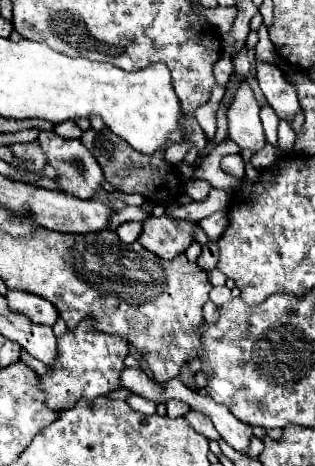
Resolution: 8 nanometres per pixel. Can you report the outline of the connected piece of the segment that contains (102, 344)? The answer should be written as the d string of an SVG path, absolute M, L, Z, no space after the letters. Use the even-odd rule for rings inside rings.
M80 322L80 326L76 326L76 330L68 330L62 338L58 338L58 358L56 364L50 366L50 374L40 378L40 388L46 394L46 406L50 410L68 410L72 408L80 398L86 400L94 400L98 396L108 394L110 390L118 390L120 388L120 372L124 368L124 358L128 356L128 342L122 340L120 336L110 336L104 332L96 332L90 322Z

